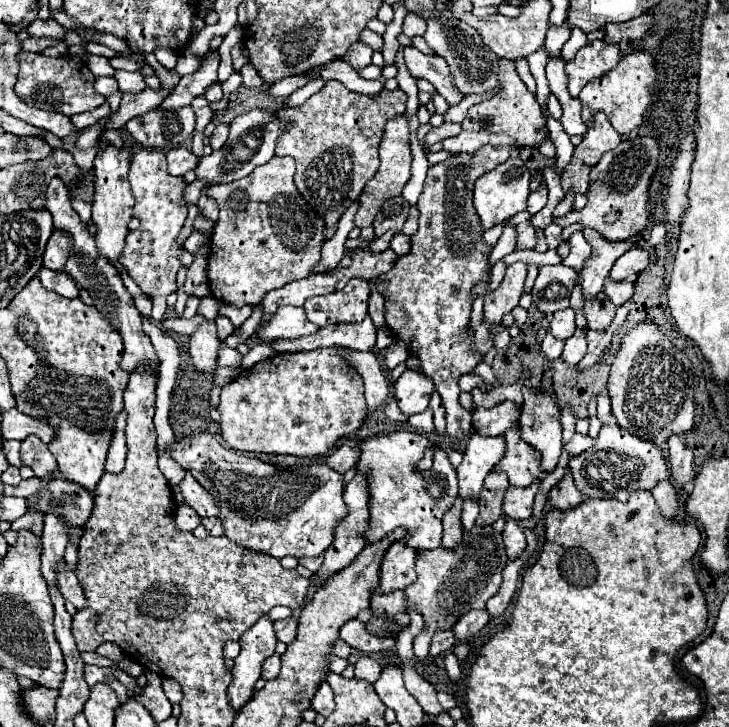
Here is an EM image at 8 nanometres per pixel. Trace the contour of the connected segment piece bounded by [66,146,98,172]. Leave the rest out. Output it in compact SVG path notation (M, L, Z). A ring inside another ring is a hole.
M74 146L74 148L66 148L66 150L72 152L78 168L80 168L82 172L90 172L90 170L92 170L92 160L94 160L98 148L96 148L96 150L90 150L90 152L80 152L80 150L76 150L76 146Z

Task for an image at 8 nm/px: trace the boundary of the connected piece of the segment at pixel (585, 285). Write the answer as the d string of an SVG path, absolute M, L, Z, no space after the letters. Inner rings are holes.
M584 228L582 232L586 242L592 246L590 258L584 262L584 268L578 272L578 278L580 278L578 284L582 286L584 302L588 302L596 298L598 292L602 292L602 286L610 268L626 250L632 248L634 240L624 240L624 244L608 244L608 240L604 240L596 230Z

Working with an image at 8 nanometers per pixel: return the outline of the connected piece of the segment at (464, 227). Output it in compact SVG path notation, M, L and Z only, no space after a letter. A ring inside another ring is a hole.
M486 144L474 154L466 154L466 152L464 154L450 154L444 162L430 166L424 192L418 200L420 228L414 236L410 236L410 242L412 242L410 252L406 256L400 256L388 274L380 276L380 278L388 280L388 284L380 284L378 278L372 280L386 300L384 302L386 326L392 330L392 334L396 338L400 338L408 344L408 348L414 356L420 358L424 374L428 378L432 378L436 392L442 396L442 402L446 406L446 422L448 422L446 432L454 442L460 442L462 438L468 438L472 434L472 414L458 404L458 394L460 394L458 378L462 374L468 374L482 360L482 356L478 356L470 350L472 334L466 336L464 330L470 322L470 310L472 310L470 290L478 280L488 278L486 268L488 268L488 256L490 256L490 248L484 246L484 242L482 242L480 220L478 220L476 210L472 206L472 190L474 190L476 180L482 174L494 170L498 164L506 162L510 158L510 154L512 154L512 146L498 148L498 146Z

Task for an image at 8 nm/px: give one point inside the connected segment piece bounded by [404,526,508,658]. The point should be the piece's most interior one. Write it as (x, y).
(450, 582)

